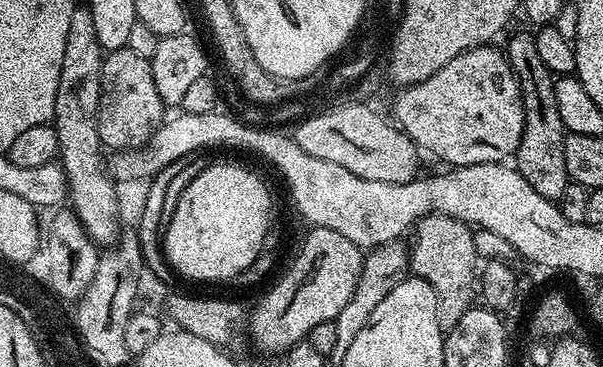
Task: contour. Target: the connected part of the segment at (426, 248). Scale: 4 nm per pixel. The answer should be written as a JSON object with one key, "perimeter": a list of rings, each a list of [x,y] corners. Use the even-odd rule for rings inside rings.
{"perimeter":[[[427,215],[415,224],[415,231],[416,244],[412,251],[410,247],[410,271],[415,278],[424,279],[434,289],[438,325],[447,333],[458,325],[458,317],[462,317],[462,313],[474,303],[474,284],[478,279],[478,256],[472,240],[474,231],[469,224],[445,215]]]}

